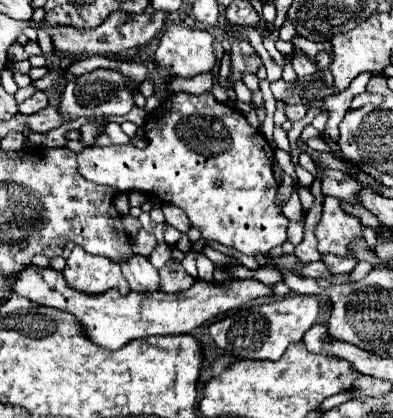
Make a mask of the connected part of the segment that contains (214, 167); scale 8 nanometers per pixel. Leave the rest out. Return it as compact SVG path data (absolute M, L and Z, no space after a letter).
M204 92L200 96L172 94L148 116L144 132L148 138L148 146L144 150L134 148L132 144L84 148L78 152L78 172L94 184L112 186L120 192L138 190L162 204L174 204L188 214L192 226L202 230L204 240L216 240L246 256L268 254L274 246L282 246L286 242L288 218L282 214L278 186L272 174L274 148L266 142L258 128L252 128L246 122L242 112L216 102L212 92Z

